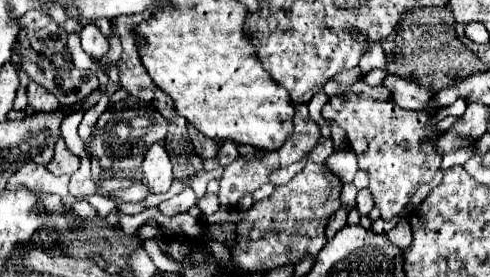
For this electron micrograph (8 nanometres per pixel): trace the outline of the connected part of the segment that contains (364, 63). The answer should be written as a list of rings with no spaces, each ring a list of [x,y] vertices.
[[[351,30],[351,38],[359,38],[359,42],[365,44],[365,52],[359,60],[359,68],[363,74],[373,70],[373,68],[385,66],[385,52],[383,52],[381,42],[371,42],[371,38],[367,38],[367,34],[363,34],[359,30]]]

